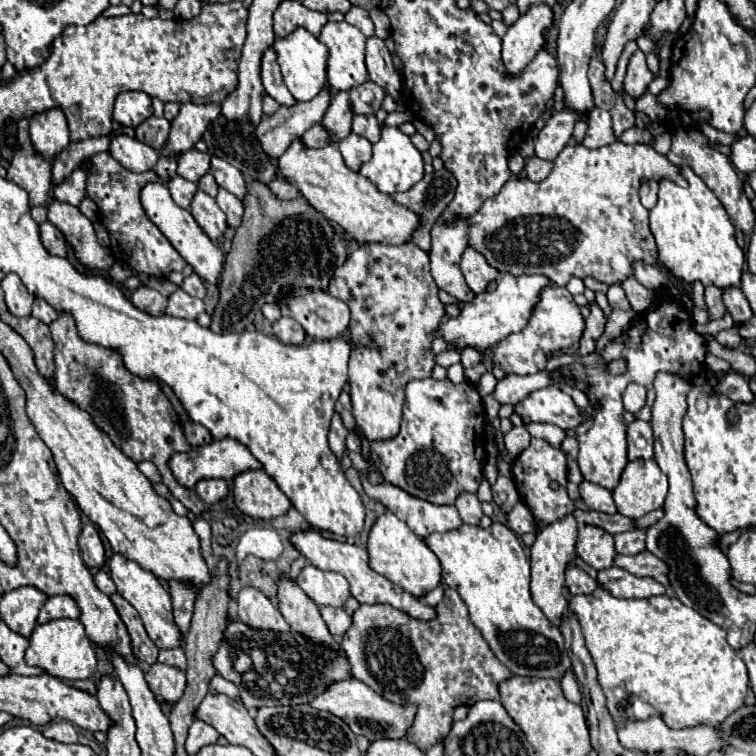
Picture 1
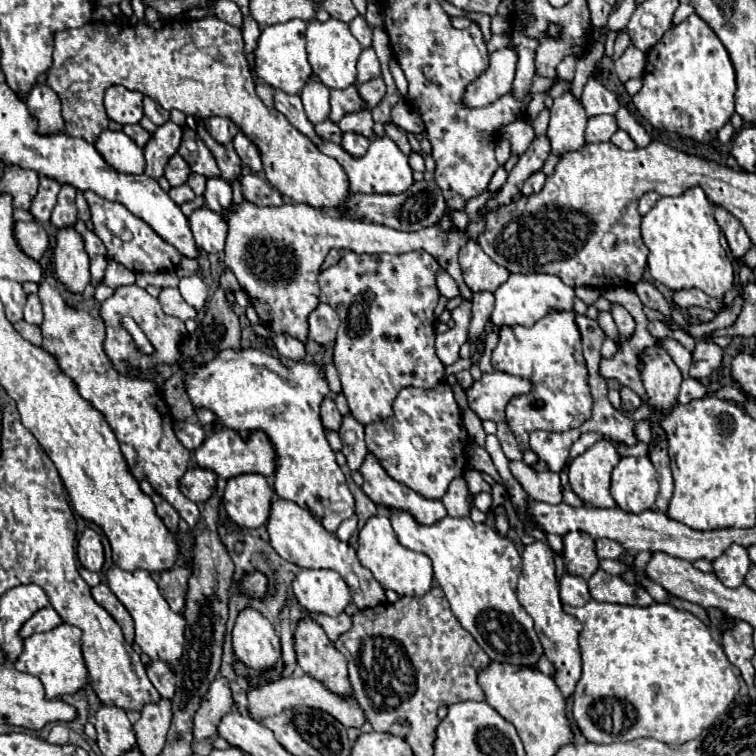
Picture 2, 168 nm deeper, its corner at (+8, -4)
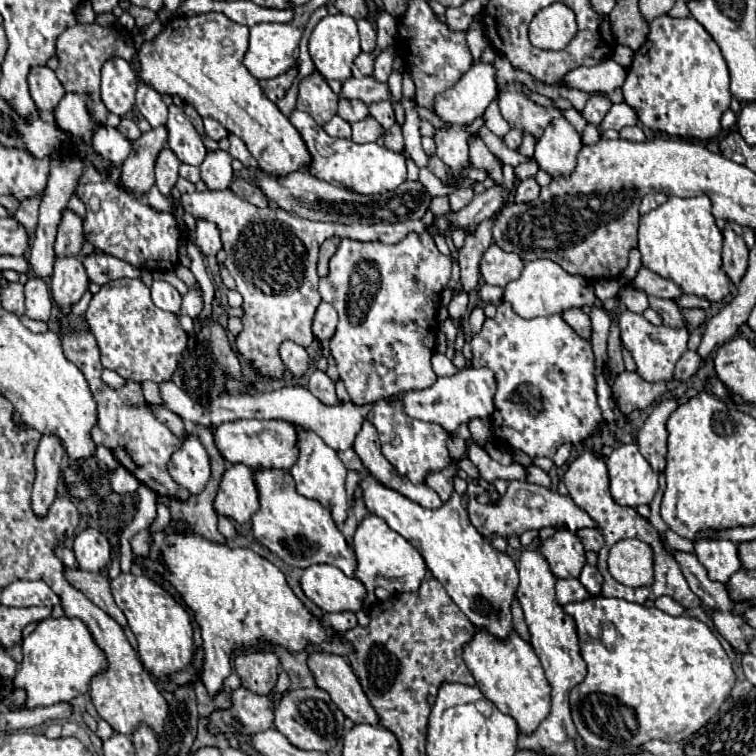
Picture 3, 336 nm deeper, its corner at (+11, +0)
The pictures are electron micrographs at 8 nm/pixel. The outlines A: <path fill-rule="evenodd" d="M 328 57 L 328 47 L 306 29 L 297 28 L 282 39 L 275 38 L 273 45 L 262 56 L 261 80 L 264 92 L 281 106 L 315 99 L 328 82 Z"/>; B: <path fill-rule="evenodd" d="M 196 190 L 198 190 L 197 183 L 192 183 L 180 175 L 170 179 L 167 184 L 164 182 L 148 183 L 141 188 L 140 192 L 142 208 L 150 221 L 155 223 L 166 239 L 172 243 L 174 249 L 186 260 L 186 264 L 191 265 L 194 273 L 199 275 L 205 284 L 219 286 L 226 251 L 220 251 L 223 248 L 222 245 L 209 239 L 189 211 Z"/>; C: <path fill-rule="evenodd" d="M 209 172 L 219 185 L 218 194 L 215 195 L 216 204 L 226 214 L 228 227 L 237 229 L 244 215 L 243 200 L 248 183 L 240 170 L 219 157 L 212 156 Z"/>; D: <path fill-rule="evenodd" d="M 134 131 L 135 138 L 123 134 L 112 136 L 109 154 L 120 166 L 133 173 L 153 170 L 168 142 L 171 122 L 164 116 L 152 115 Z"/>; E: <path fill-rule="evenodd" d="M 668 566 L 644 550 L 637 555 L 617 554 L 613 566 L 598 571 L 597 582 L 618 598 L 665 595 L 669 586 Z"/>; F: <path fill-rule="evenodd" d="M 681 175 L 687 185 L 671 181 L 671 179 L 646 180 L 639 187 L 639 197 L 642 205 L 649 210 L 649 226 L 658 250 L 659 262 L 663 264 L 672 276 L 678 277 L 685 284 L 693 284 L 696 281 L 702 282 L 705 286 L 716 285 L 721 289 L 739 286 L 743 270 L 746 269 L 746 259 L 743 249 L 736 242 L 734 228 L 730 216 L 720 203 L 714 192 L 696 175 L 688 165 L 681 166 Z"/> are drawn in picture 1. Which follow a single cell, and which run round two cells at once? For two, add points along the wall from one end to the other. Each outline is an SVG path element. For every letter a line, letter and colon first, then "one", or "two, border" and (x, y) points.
A: two, border (271, 46), (275, 51), (275, 61), (280, 69), (281, 79), (296, 101)
B: two, border (167, 184), (166, 186), (171, 198), (180, 207), (188, 210)
C: two, border (219, 188), (225, 188), (242, 200)
D: two, border (135, 138), (148, 144), (160, 152)
E: two, border (613, 566), (620, 566), (637, 576), (651, 576), (666, 586)
F: two, border (659, 182), (655, 204), (649, 210)

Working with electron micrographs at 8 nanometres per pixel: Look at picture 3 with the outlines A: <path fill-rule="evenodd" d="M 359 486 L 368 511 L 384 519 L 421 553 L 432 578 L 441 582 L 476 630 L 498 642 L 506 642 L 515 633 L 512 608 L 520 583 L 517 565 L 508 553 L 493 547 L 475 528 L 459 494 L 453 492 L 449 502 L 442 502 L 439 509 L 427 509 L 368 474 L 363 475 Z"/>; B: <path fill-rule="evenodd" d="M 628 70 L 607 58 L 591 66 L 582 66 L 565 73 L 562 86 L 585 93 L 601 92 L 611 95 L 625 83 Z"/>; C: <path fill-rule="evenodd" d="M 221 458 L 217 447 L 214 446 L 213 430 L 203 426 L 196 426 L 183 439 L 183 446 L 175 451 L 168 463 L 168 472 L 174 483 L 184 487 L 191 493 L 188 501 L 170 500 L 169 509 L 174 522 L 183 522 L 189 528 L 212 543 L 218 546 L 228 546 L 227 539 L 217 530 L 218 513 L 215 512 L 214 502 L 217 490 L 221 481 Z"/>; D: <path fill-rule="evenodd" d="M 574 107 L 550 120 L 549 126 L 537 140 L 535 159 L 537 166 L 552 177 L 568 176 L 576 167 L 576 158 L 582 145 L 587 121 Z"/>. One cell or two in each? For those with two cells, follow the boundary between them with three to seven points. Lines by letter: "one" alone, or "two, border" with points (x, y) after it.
A: one
B: one
C: two, border (194, 430), (208, 454), (211, 474), (201, 492), (192, 495)
D: two, border (562, 113), (572, 125), (581, 136)

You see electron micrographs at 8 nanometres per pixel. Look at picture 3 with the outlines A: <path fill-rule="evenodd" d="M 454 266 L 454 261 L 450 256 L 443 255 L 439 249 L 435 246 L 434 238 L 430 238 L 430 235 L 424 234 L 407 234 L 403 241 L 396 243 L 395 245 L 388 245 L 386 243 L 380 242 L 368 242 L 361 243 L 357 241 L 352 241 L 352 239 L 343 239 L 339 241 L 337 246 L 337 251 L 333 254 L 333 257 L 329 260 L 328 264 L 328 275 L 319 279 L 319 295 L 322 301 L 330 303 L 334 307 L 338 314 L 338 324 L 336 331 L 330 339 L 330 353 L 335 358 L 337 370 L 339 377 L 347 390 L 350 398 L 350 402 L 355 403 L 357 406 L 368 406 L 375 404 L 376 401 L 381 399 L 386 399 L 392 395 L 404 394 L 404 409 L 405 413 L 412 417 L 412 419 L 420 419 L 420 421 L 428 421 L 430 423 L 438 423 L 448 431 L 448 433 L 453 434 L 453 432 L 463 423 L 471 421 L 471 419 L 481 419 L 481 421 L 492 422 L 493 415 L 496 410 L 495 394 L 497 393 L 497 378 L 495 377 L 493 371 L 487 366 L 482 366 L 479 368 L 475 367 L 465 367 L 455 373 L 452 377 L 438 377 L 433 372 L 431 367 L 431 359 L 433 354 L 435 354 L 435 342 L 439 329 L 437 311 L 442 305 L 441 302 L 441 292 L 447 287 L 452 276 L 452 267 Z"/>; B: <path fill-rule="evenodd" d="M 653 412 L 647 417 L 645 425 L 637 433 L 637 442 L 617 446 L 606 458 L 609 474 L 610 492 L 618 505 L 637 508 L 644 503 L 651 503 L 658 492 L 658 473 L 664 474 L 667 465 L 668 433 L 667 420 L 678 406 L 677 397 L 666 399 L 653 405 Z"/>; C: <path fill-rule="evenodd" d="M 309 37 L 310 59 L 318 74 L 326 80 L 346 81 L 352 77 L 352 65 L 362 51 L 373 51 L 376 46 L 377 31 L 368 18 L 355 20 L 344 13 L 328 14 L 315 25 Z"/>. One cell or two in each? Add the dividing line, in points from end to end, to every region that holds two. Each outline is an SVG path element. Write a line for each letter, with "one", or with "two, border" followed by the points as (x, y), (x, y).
A: two, border (438, 378), (427, 389), (408, 390), (403, 393)
B: two, border (636, 443), (640, 454), (657, 474)
C: two, border (356, 20), (355, 24), (361, 51)

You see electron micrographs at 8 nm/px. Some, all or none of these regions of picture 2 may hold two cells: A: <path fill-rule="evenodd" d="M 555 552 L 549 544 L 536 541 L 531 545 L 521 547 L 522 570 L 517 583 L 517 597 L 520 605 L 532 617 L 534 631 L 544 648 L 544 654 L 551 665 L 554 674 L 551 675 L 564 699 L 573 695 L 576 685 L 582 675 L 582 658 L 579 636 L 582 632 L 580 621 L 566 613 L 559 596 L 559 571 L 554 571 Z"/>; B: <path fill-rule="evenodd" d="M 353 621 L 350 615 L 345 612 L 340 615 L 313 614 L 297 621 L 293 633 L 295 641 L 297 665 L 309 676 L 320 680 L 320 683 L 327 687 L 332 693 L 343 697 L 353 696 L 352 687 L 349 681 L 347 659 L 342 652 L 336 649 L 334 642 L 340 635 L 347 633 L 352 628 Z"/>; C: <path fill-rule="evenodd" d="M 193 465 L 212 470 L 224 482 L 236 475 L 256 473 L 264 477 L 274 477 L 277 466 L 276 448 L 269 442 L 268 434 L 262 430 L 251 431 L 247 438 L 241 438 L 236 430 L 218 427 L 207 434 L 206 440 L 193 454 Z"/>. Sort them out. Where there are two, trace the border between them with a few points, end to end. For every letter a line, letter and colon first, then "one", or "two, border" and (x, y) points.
A: one
B: two, border (312, 615), (322, 629), (333, 642)
C: one

